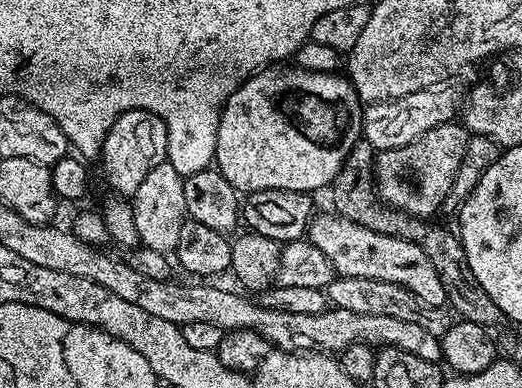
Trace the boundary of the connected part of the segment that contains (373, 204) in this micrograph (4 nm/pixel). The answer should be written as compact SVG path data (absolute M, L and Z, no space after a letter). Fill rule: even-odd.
M359 139L353 146L352 153L346 158L342 171L332 183L333 209L342 217L364 228L372 228L372 232L380 232L393 238L403 238L416 244L422 249L424 256L432 260L432 268L436 268L436 276L440 276L440 284L444 284L449 309L459 319L494 328L498 321L503 321L504 315L500 312L500 308L496 308L496 300L492 300L492 296L488 296L488 292L480 288L476 276L472 276L472 268L468 268L461 238L453 229L445 230L444 227L437 226L434 220L417 218L414 214L405 214L403 210L394 210L391 206L383 204L372 181L375 157L376 151L371 145L365 142L365 139Z

